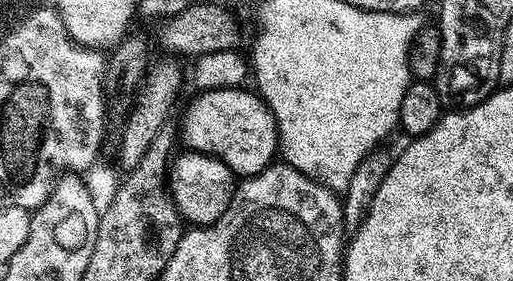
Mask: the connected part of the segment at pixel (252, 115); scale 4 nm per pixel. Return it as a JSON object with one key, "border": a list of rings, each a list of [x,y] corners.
{"border":[[[246,89],[201,91],[186,112],[182,130],[180,128],[191,151],[219,158],[235,176],[249,176],[265,170],[280,150],[278,125],[272,112],[253,89]]]}

